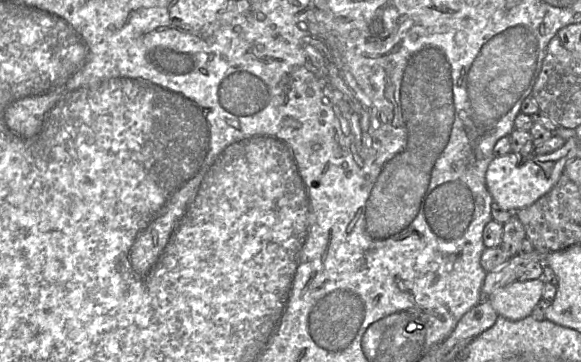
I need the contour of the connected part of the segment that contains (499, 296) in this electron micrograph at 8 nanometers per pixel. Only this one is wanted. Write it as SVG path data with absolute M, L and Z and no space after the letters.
M542 279L515 281L496 290L488 299L499 316L517 321L531 316L544 288Z

